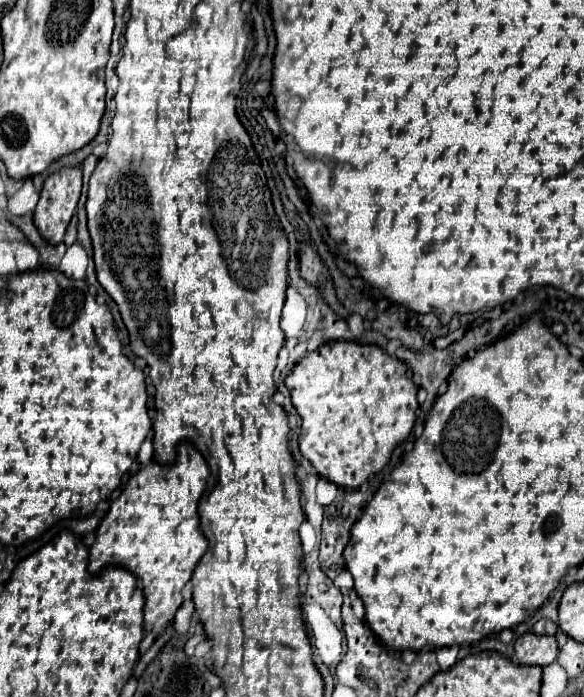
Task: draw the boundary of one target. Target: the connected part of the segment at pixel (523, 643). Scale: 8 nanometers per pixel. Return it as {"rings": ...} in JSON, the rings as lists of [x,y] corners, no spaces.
{"rings":[[[533,632],[521,634],[515,640],[515,652],[513,660],[517,664],[529,664],[529,666],[547,666],[557,658],[557,640],[555,636],[539,636]]]}

